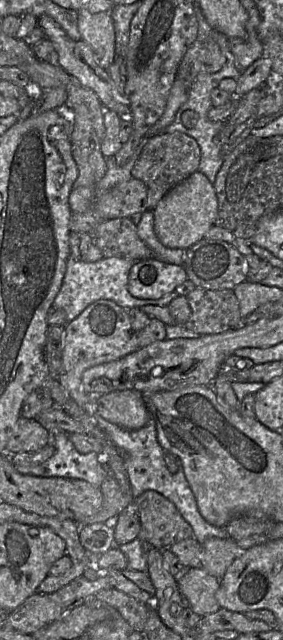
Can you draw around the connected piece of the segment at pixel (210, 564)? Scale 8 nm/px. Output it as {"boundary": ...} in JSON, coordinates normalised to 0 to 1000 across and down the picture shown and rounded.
{"boundary":[[[731,841],[710,848],[714,888],[781,908],[802,889],[855,861],[820,841]]]}

